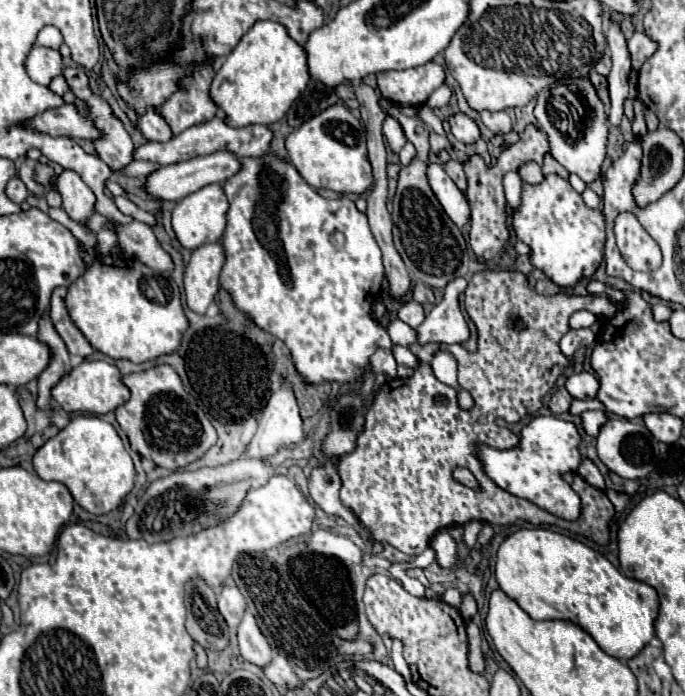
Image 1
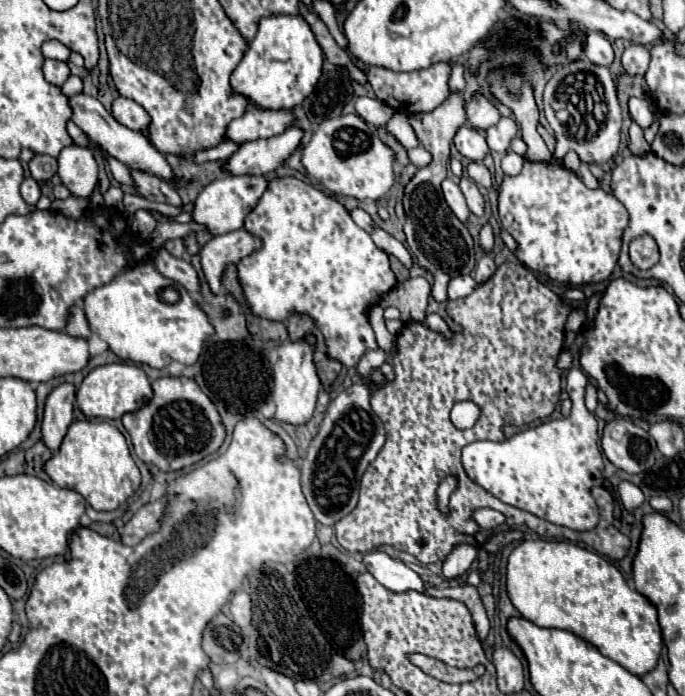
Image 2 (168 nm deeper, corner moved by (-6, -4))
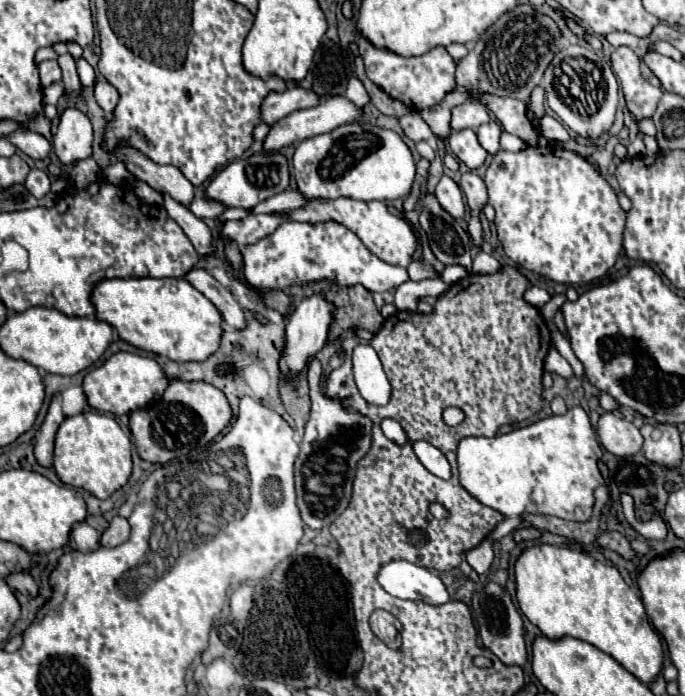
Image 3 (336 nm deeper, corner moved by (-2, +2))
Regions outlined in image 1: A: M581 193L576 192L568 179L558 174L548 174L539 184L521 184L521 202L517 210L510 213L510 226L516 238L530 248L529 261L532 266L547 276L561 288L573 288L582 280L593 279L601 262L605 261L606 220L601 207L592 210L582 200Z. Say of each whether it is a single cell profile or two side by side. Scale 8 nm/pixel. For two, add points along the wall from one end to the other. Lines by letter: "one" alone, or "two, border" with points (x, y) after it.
A: one

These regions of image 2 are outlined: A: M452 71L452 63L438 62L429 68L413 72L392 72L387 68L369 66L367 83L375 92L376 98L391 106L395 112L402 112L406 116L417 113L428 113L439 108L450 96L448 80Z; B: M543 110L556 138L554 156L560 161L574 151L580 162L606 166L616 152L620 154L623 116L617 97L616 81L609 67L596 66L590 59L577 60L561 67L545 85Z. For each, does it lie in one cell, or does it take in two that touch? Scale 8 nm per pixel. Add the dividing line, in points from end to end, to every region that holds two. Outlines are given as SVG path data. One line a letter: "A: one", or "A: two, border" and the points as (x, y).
A: one
B: one

